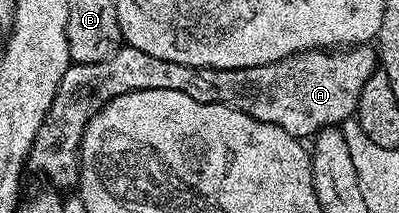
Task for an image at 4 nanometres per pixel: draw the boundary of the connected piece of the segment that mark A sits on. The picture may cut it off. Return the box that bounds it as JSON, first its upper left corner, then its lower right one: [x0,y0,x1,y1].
[28,46,379,190]

